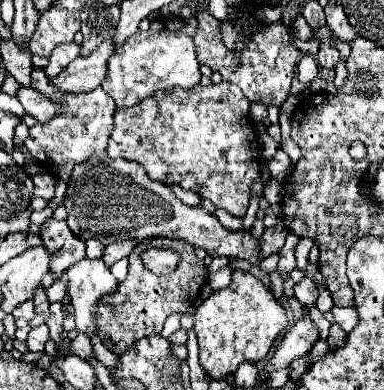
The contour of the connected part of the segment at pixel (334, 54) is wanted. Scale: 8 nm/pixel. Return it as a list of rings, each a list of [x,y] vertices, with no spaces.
[[[321,43],[321,47],[319,47],[319,53],[317,53],[317,63],[321,65],[321,67],[335,67],[335,63],[337,63],[337,59],[339,59],[339,51],[337,51],[337,47],[335,45],[327,45],[327,43]]]

